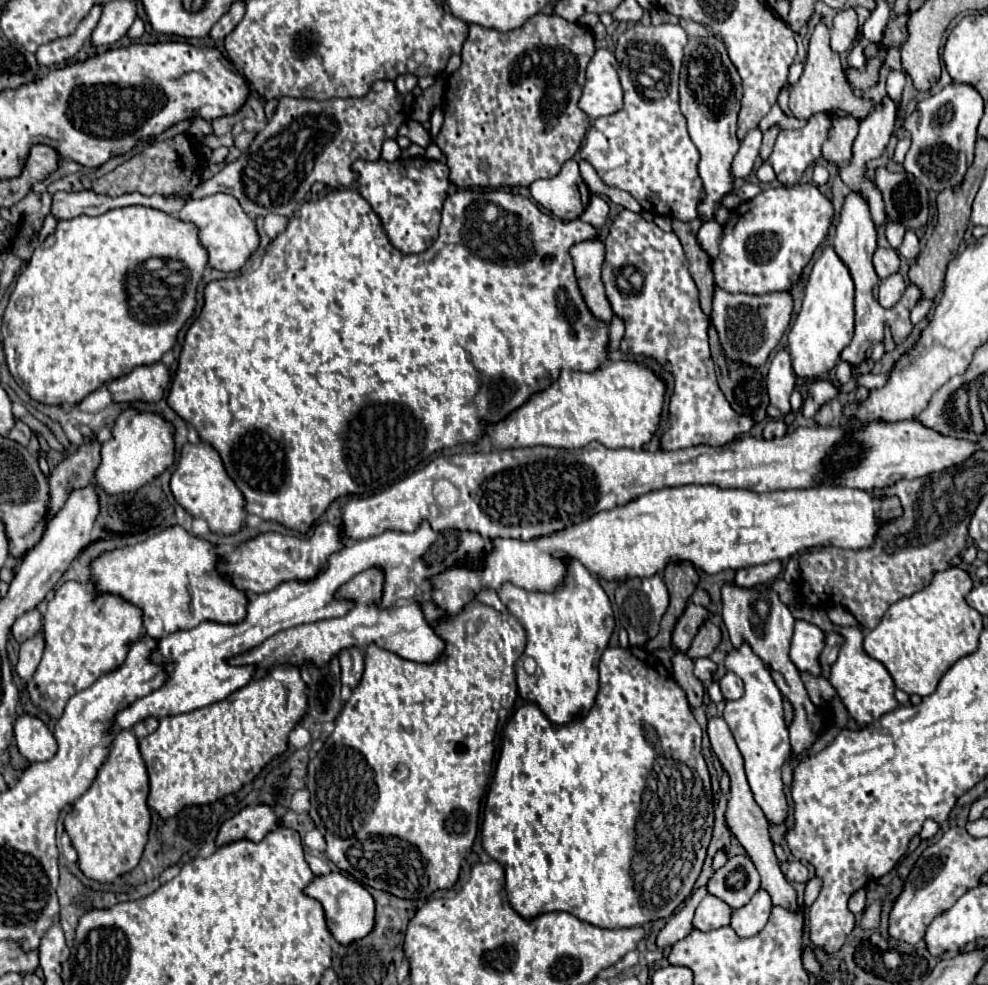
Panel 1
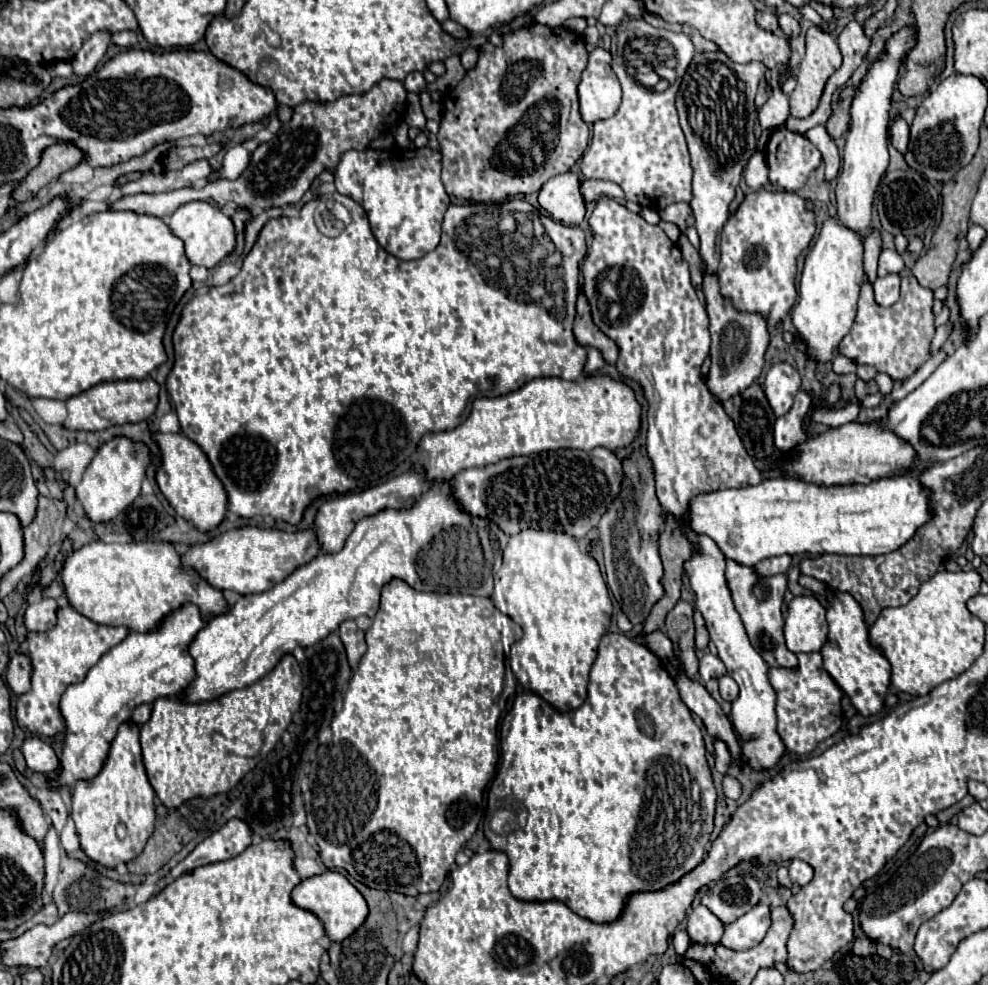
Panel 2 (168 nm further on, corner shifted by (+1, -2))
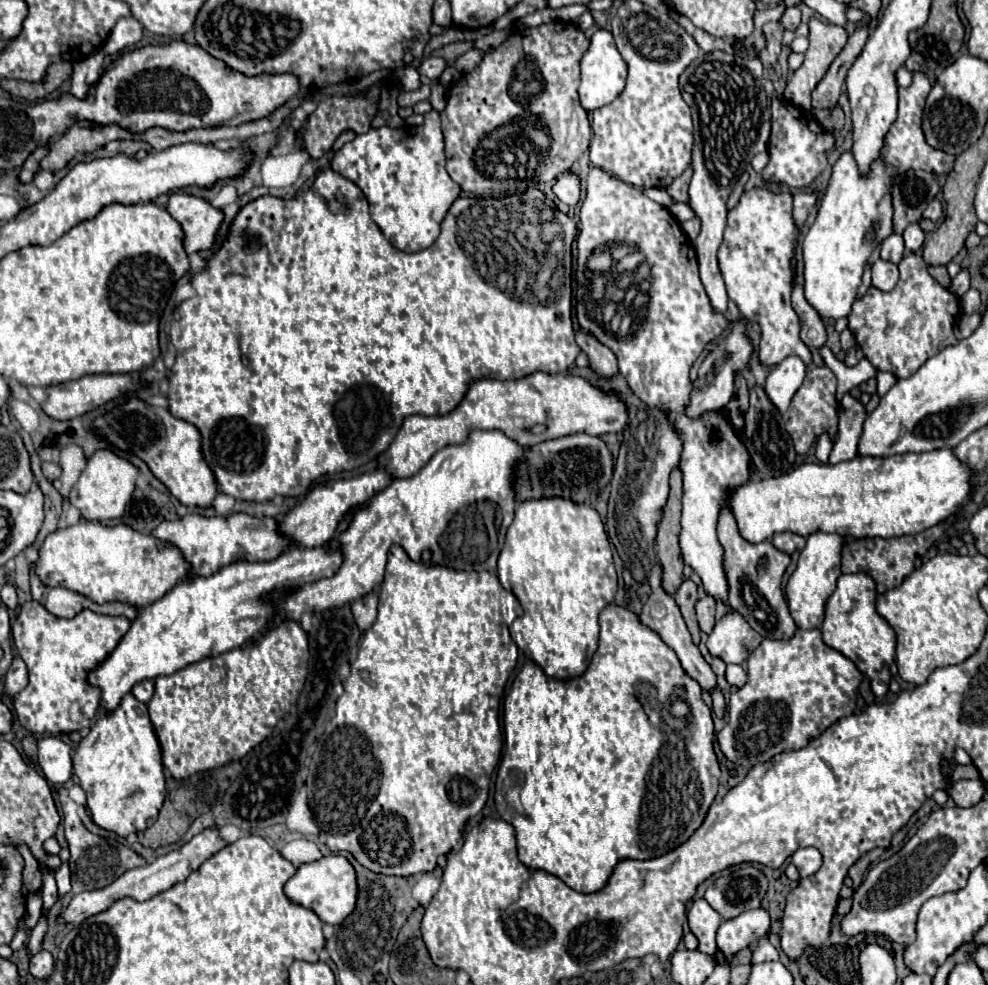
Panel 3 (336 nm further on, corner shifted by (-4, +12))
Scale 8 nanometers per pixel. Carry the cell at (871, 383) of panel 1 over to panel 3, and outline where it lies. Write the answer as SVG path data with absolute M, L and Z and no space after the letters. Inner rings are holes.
M962 269L962 271L952 279L950 289L952 289L958 297L962 297L962 295L970 289L970 273L968 273L968 269Z

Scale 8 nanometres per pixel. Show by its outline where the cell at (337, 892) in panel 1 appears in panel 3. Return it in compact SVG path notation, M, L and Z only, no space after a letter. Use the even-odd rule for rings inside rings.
M328 855L314 863L300 865L296 875L290 877L288 883L284 885L284 893L292 903L314 911L324 923L340 925L348 917L348 913L352 913L356 905L356 893L358 893L356 873L346 857Z

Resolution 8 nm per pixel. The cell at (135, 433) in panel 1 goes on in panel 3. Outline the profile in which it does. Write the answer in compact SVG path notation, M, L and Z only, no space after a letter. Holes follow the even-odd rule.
M98 451L88 459L84 477L80 477L78 483L72 487L68 503L76 507L86 521L118 519L124 515L126 503L130 501L132 491L136 487L136 479L138 479L138 469L132 463L114 455L112 451Z

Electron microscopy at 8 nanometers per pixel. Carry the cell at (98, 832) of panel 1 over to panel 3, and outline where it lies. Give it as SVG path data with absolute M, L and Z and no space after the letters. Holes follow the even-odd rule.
M126 693L116 709L102 713L90 727L90 733L80 741L80 745L76 749L74 775L88 797L86 805L98 827L114 831L120 837L128 837L128 833L132 833L132 831L138 833L138 831L150 827L156 821L158 811L164 803L166 783L164 783L164 765L162 765L160 743L154 733L152 721L148 717L146 703L136 701L136 697L132 697L132 693Z

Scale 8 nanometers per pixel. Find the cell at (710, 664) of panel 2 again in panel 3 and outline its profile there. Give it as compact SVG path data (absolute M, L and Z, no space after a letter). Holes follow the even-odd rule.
M730 609L722 615L722 619L716 621L712 637L708 635L706 647L714 657L740 665L760 643L762 637L748 625L748 621Z

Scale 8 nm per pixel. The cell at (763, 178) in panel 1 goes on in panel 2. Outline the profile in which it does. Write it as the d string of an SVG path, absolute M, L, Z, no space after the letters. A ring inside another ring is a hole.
M755 153L751 159L749 159L749 163L747 163L747 167L745 167L745 181L747 181L747 185L751 187L751 189L763 189L763 187L767 187L769 185L769 171L767 171L767 163L765 163L765 157L763 157L763 153Z

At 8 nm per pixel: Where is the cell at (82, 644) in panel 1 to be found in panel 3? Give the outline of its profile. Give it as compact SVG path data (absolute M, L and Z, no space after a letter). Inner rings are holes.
M38 601L22 605L14 625L12 637L18 655L28 667L28 685L14 699L14 711L24 729L42 735L72 733L84 727L86 715L82 705L90 705L90 721L98 715L100 689L86 683L88 673L94 671L116 649L124 633L130 629L126 617L108 617L92 611L82 611L74 619L60 619L46 611Z

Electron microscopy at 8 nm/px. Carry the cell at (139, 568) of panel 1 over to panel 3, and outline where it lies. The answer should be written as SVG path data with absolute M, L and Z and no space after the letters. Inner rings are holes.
M76 523L64 529L56 529L50 533L42 547L38 549L38 561L34 563L34 571L46 587L66 587L76 591L84 597L90 597L96 603L110 603L110 601L126 601L136 607L148 607L160 597L164 597L176 583L184 579L188 573L188 563L184 561L182 553L172 545L164 545L150 535L138 533L128 525L108 527L102 523Z

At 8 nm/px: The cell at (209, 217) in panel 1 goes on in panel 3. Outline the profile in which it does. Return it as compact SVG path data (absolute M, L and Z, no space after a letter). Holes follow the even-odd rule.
M172 193L166 211L180 223L184 231L184 249L188 255L210 249L214 245L216 231L224 215L206 199L198 199L186 193Z

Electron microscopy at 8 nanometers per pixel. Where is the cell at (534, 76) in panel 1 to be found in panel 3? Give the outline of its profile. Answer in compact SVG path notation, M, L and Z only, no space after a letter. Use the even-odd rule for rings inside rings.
M552 21L512 33L500 47L488 51L478 69L464 73L462 89L450 89L442 115L446 143L446 171L466 193L500 197L524 193L542 181L566 173L586 151L592 137L588 115L578 101L580 57L590 41L572 23Z

